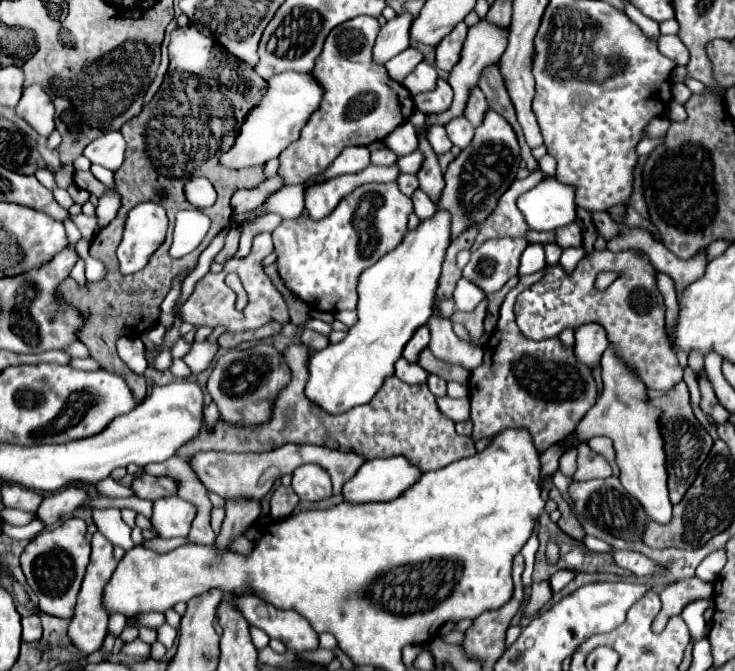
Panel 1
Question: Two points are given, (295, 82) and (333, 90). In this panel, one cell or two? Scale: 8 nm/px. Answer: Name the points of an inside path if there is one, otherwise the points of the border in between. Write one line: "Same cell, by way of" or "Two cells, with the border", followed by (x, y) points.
Two cells, with the border (298, 139), (300, 138), (301, 130), (306, 126), (309, 118), (320, 108), (323, 99), (323, 85), (317, 80), (316, 76), (313, 76), (312, 72)

